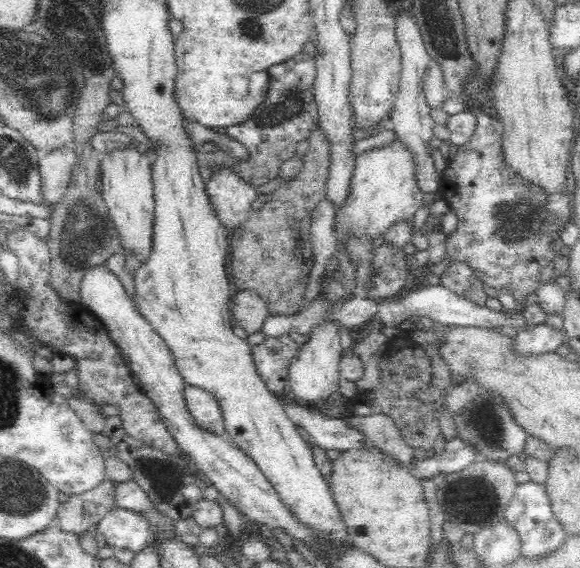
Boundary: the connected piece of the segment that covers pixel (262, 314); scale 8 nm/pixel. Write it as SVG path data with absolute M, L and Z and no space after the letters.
M239 290L230 300L232 323L254 334L262 331L270 311L261 296L253 290Z

